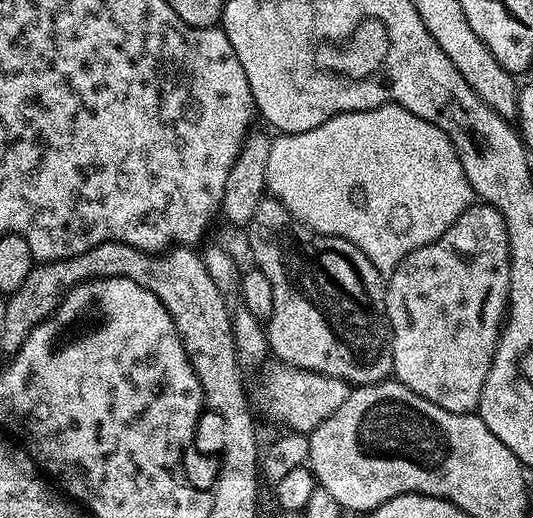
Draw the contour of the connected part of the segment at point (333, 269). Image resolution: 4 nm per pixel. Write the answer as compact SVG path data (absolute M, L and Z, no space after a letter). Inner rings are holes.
M265 198L258 202L254 218L246 225L251 263L266 274L274 294L274 310L266 321L271 355L281 364L307 372L321 372L348 381L349 385L379 384L392 376L392 327L386 314L385 277L350 242L337 236L324 236L301 224L286 210L281 200Z

